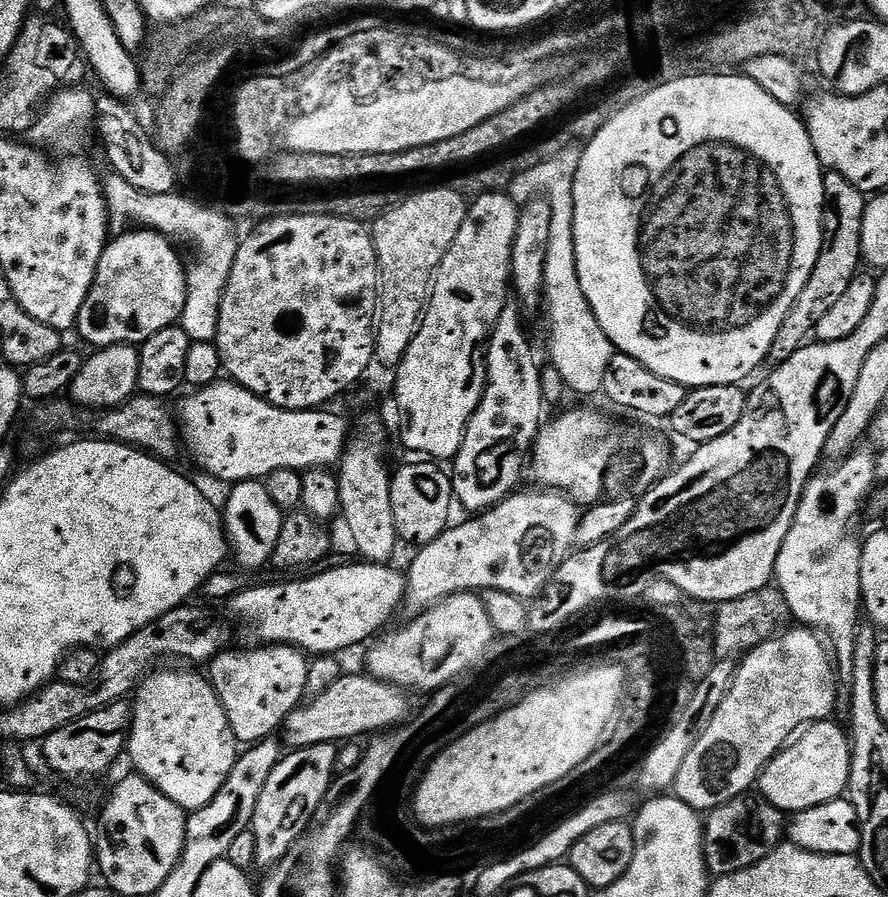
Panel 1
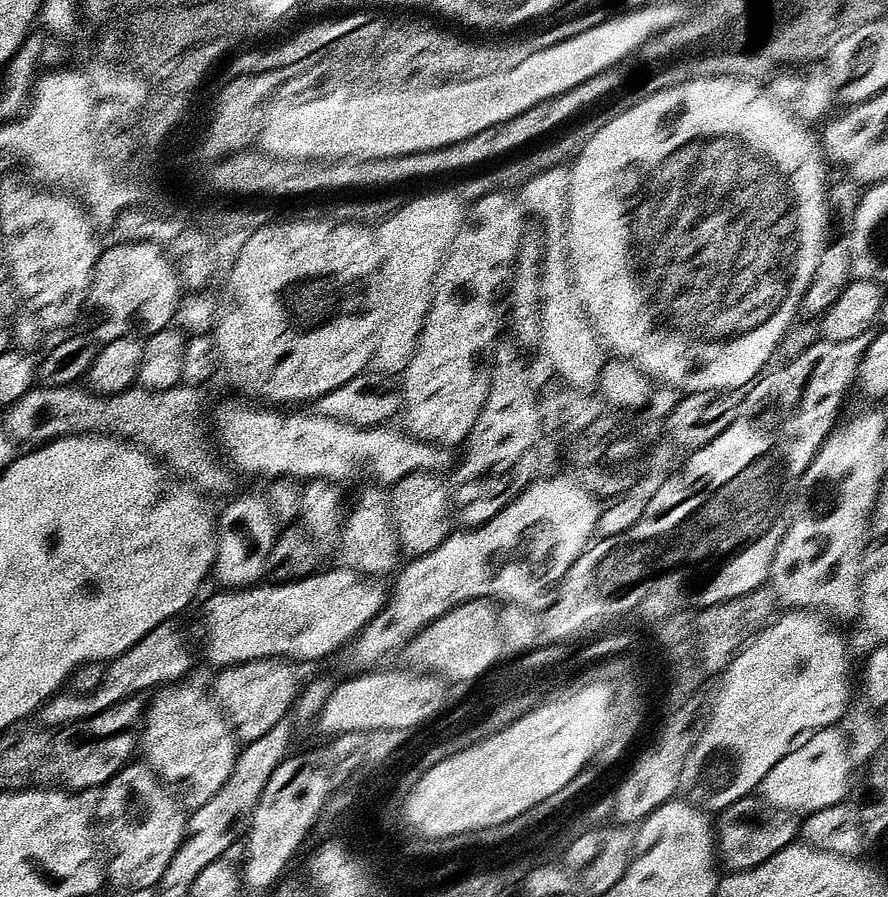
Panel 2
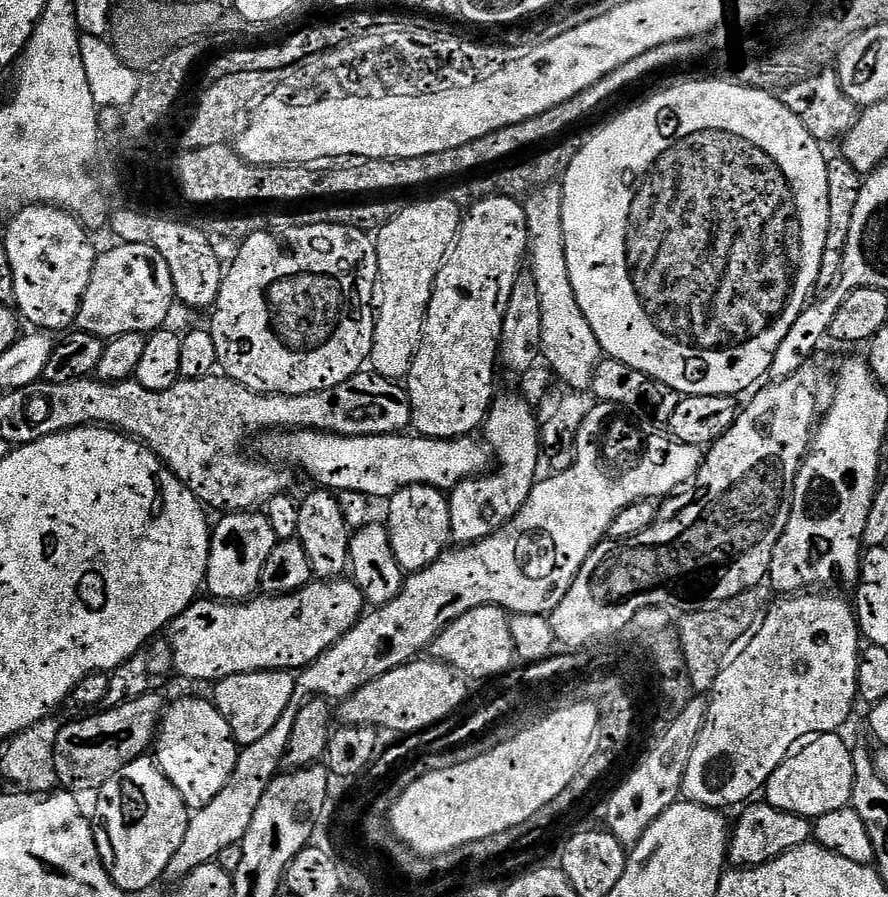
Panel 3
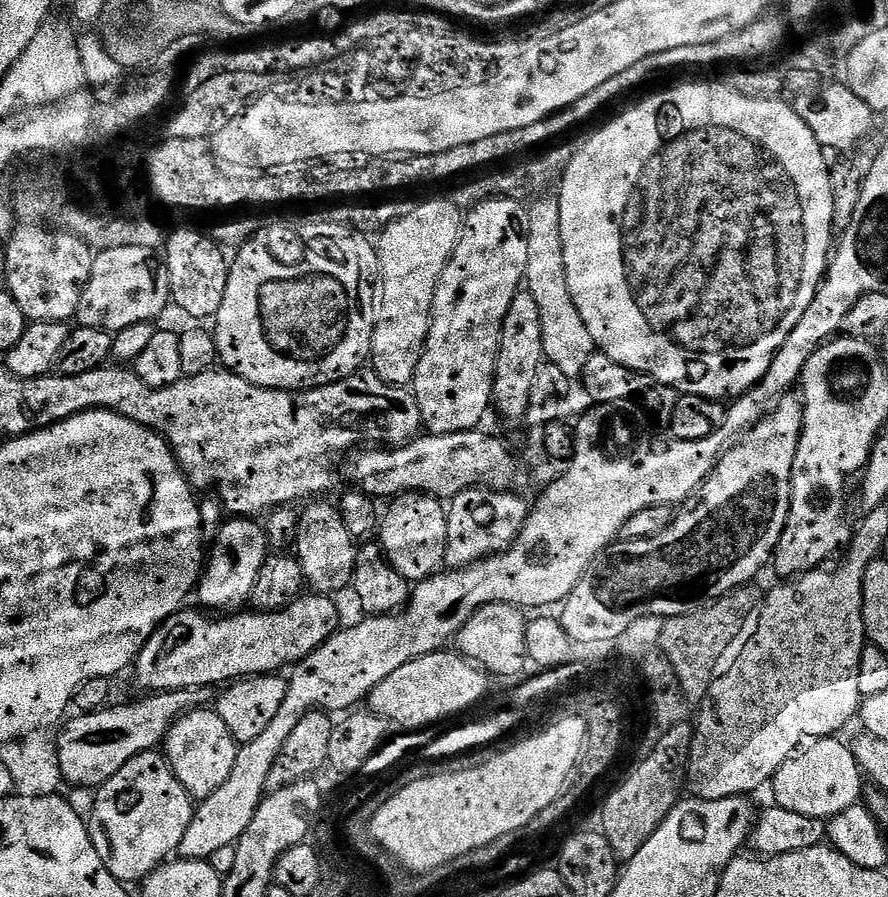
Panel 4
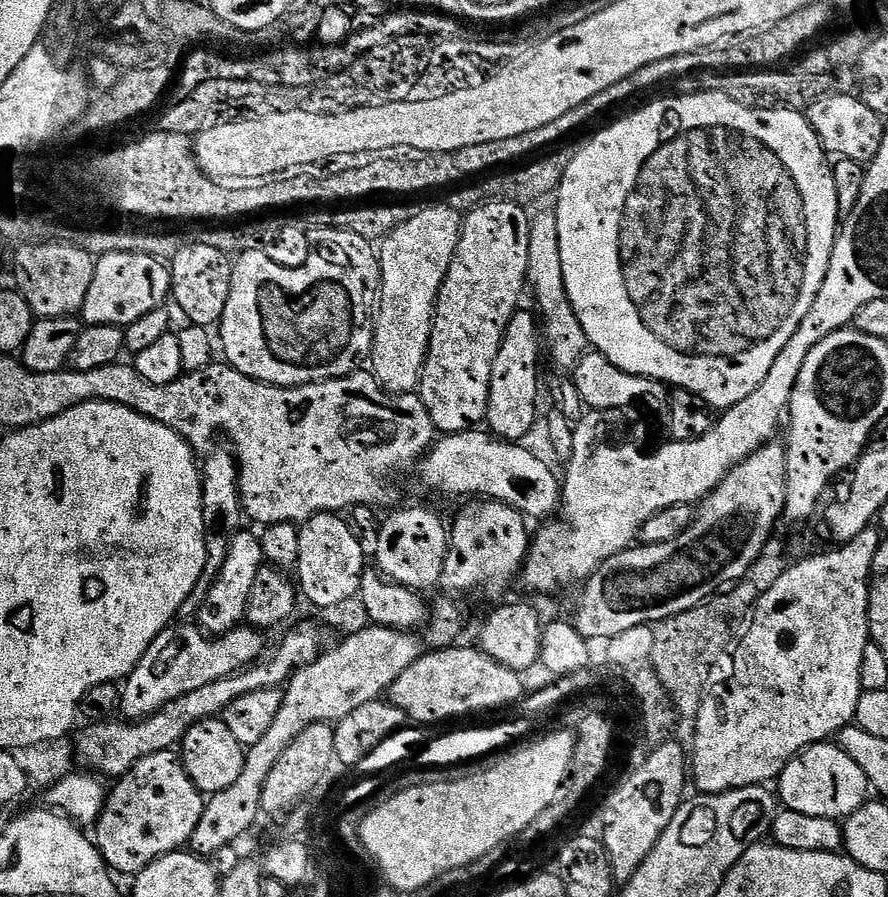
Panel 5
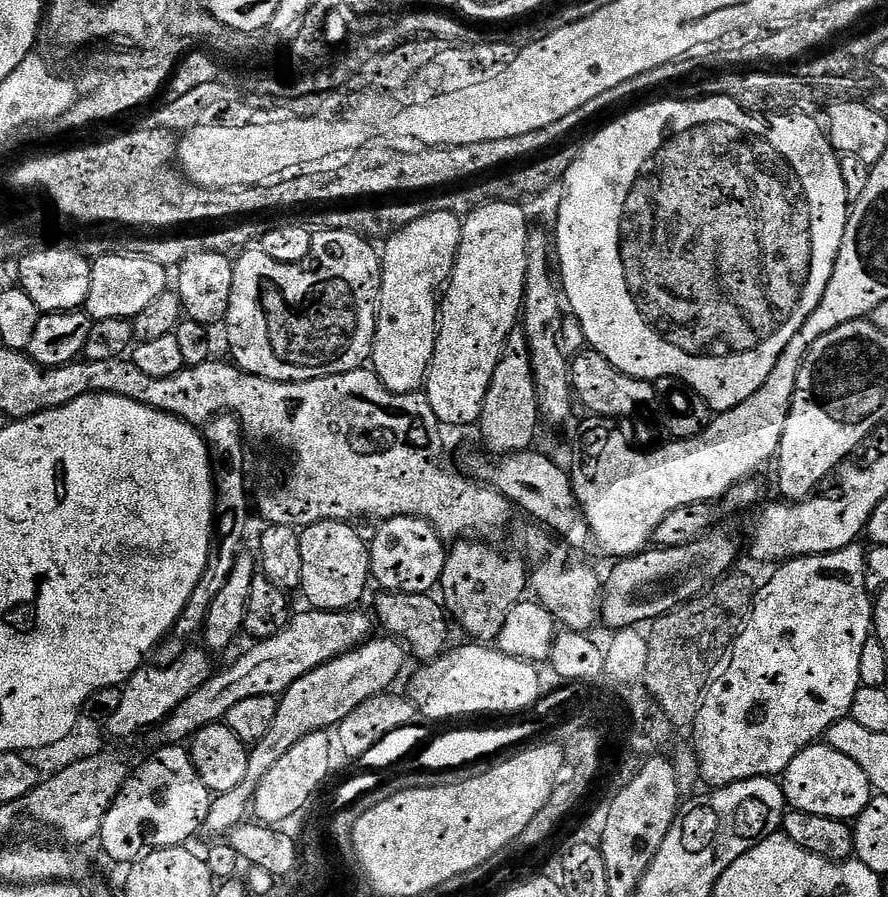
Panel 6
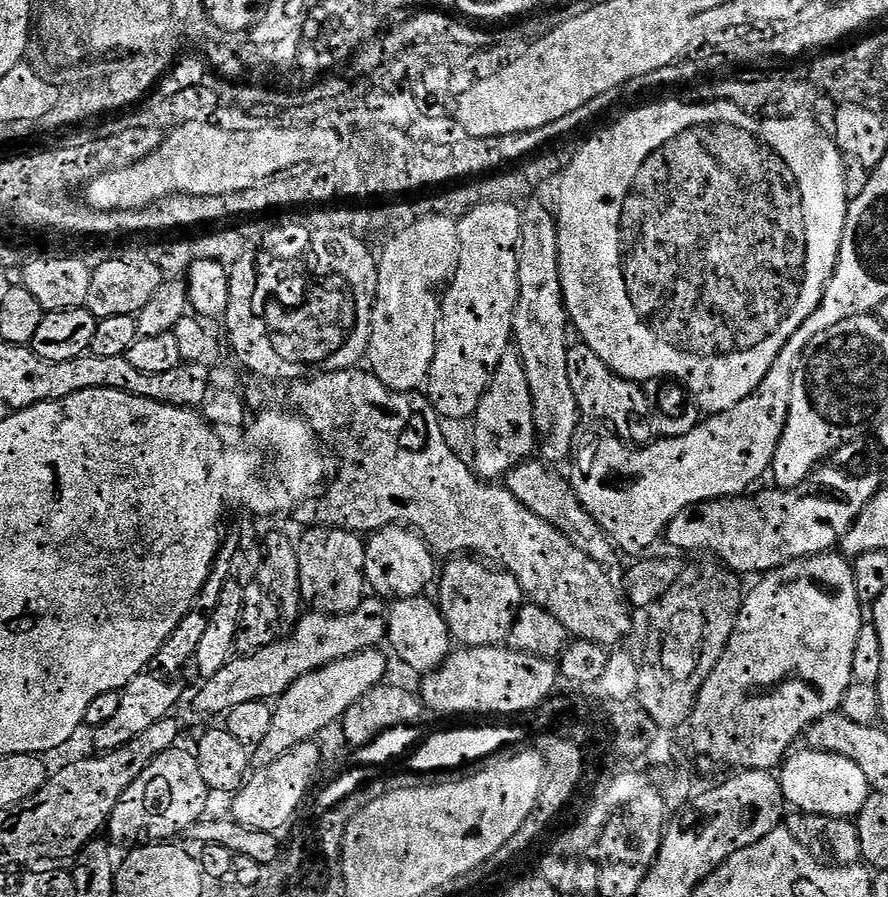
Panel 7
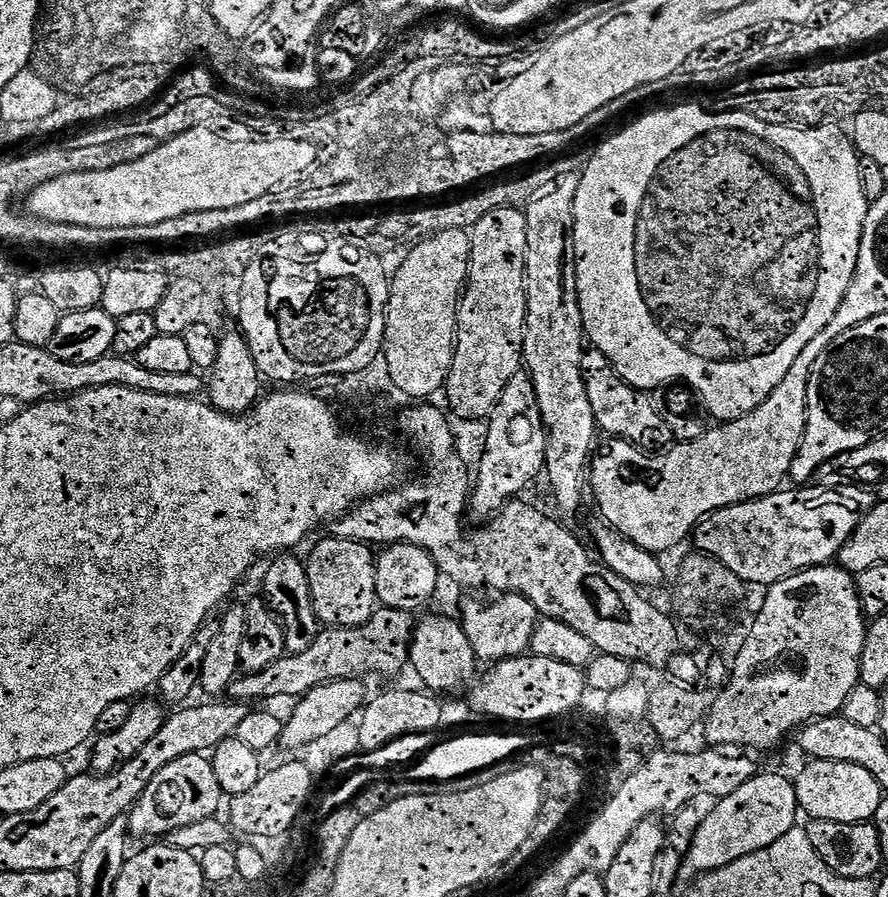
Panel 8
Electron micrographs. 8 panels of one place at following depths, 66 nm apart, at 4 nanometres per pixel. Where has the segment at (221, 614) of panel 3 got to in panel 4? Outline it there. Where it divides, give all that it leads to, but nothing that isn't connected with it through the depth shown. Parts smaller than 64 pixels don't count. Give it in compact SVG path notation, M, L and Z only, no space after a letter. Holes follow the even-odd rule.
M304 594L300 599L296 600L290 606L283 608L281 612L257 612L255 610L241 610L235 614L225 615L223 618L216 618L213 624L204 624L204 620L200 616L187 616L184 610L176 613L175 616L171 616L170 619L163 624L163 626L144 643L144 648L140 651L140 655L136 657L136 663L134 665L134 673L140 679L140 684L149 693L153 692L177 692L183 688L206 688L209 690L215 689L215 684L219 686L227 685L229 682L235 682L237 680L244 679L245 676L266 676L269 674L279 673L280 668L287 669L289 666L295 666L300 663L301 660L305 660L314 649L318 646L322 646L330 639L333 634L341 627L342 621L340 621L340 612L336 609L336 604L331 595L328 594Z

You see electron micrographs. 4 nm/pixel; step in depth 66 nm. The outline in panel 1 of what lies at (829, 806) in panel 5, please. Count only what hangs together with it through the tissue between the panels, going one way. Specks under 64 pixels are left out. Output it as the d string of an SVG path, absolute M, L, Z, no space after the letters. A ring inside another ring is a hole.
M829 718L807 725L791 743L777 752L760 773L758 792L763 799L785 814L795 814L839 800L847 793L852 745L849 733L843 727L840 729L834 721Z

